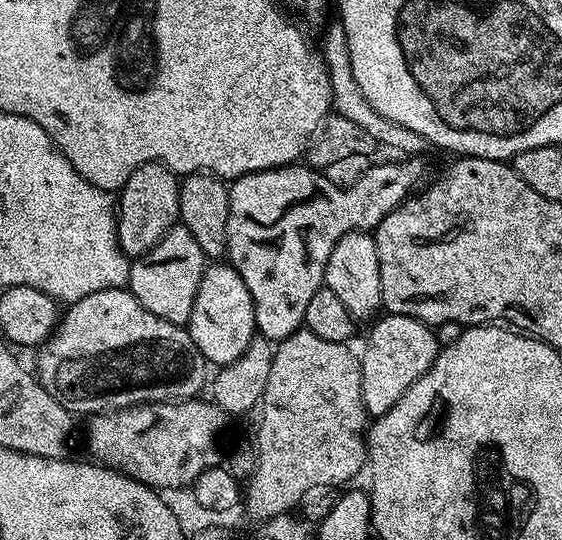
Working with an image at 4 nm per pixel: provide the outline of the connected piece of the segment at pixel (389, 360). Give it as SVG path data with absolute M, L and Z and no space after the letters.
M387 313L376 318L370 327L359 364L361 393L368 416L378 417L389 413L389 409L393 409L393 405L397 405L397 401L401 401L410 387L431 368L440 353L441 344L428 324L413 317Z

